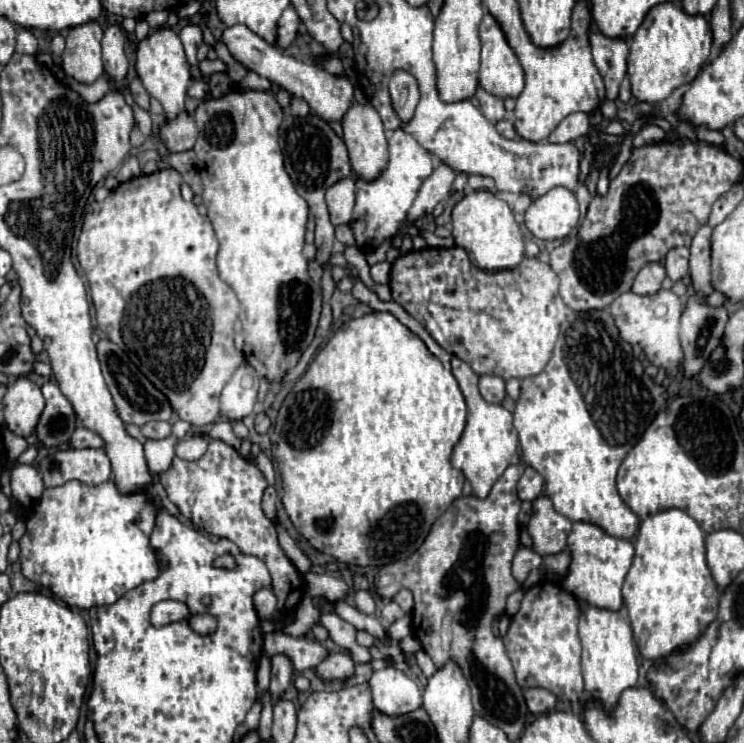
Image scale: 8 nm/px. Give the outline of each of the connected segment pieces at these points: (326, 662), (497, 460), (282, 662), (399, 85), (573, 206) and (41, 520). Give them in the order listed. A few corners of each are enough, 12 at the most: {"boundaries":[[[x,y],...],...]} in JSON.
{"boundaries":[[[330,652],[318,666],[320,680],[348,680],[356,662],[348,652]],[[460,358],[452,374],[468,422],[452,466],[486,498],[518,450],[512,414],[488,404]],[[272,656],[272,704],[292,684],[292,662],[286,656]],[[412,74],[390,78],[392,108],[406,124],[414,116],[420,92]],[[552,188],[524,214],[540,240],[566,238],[578,226],[578,202]],[[66,482],[18,542],[70,608],[158,576],[152,494]]]}

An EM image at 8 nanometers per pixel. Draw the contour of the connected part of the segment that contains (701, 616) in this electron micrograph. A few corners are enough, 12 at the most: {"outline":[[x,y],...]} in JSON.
{"outline":[[642,520],[622,586],[640,654],[694,642],[718,612],[702,528]]}

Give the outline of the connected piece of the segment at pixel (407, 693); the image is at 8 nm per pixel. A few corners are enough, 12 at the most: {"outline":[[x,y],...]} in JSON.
{"outline":[[394,666],[376,670],[368,684],[382,714],[422,706],[418,686]]}

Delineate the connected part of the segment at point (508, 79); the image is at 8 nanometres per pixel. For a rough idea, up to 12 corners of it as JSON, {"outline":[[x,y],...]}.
{"outline":[[498,22],[480,24],[480,86],[498,98],[524,88]]}

